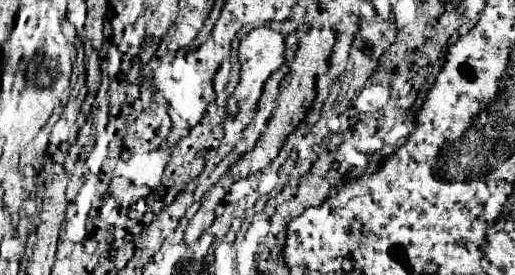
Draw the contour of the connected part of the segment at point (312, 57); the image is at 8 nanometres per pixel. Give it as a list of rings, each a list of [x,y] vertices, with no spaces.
[[[325,28],[325,30],[309,30],[307,34],[303,34],[299,38],[295,58],[289,64],[289,74],[279,84],[279,94],[275,98],[275,106],[273,106],[273,114],[269,118],[269,124],[261,132],[255,148],[239,158],[237,168],[265,168],[277,156],[277,152],[279,152],[281,144],[285,142],[285,138],[291,132],[295,132],[295,128],[299,126],[299,122],[305,118],[307,110],[311,108],[311,104],[315,100],[315,76],[329,70],[327,60],[329,60],[333,44],[335,44],[335,32],[329,30],[329,28]]]

